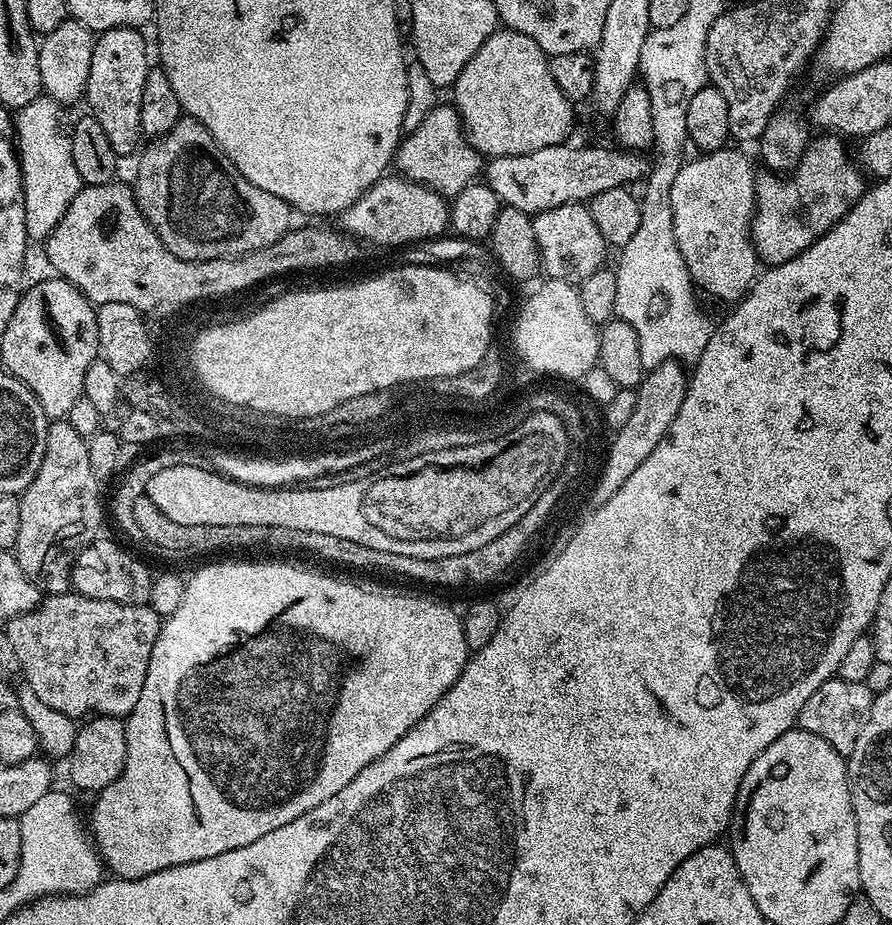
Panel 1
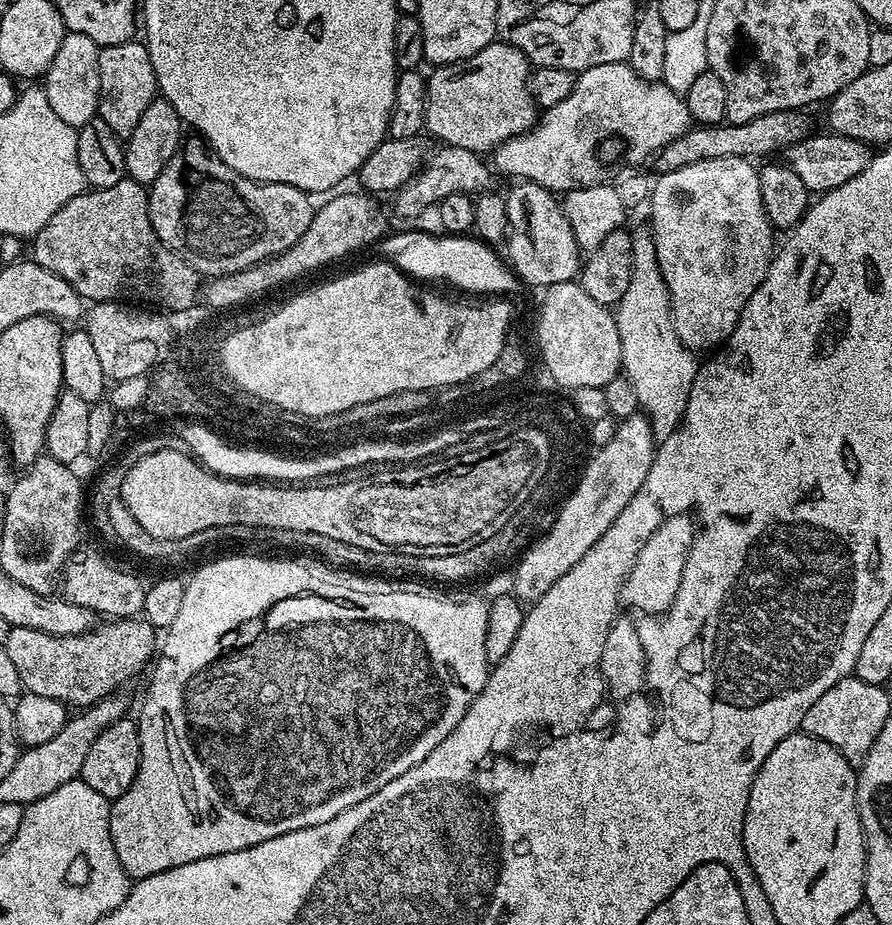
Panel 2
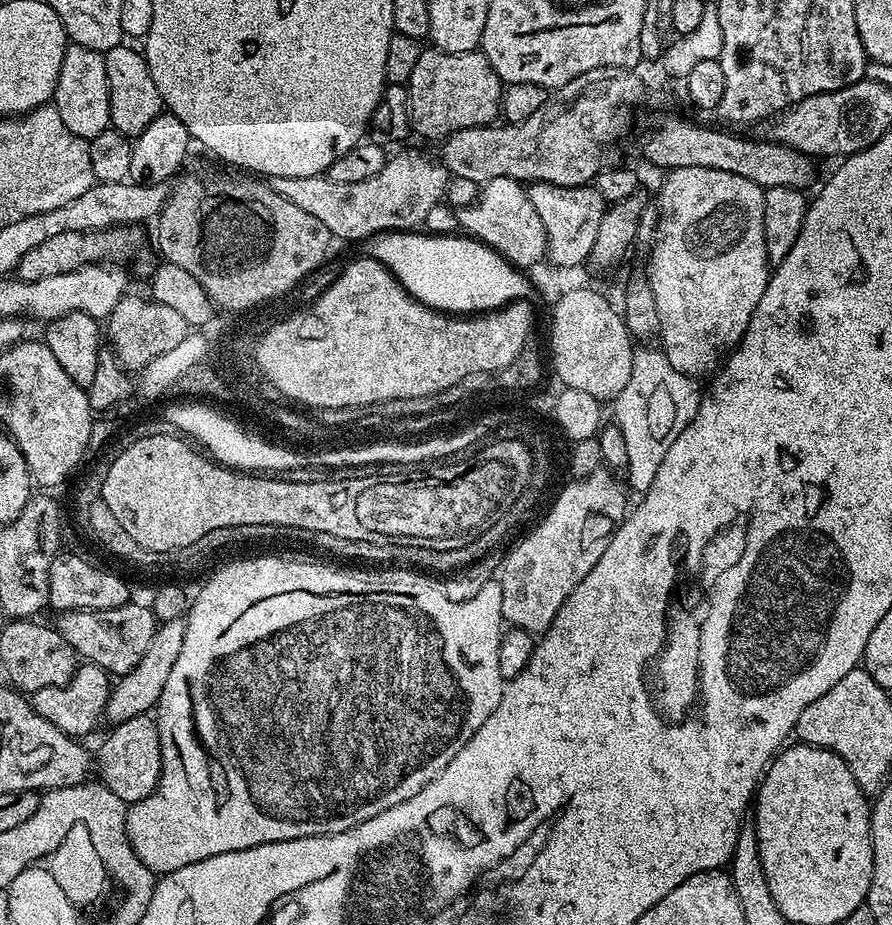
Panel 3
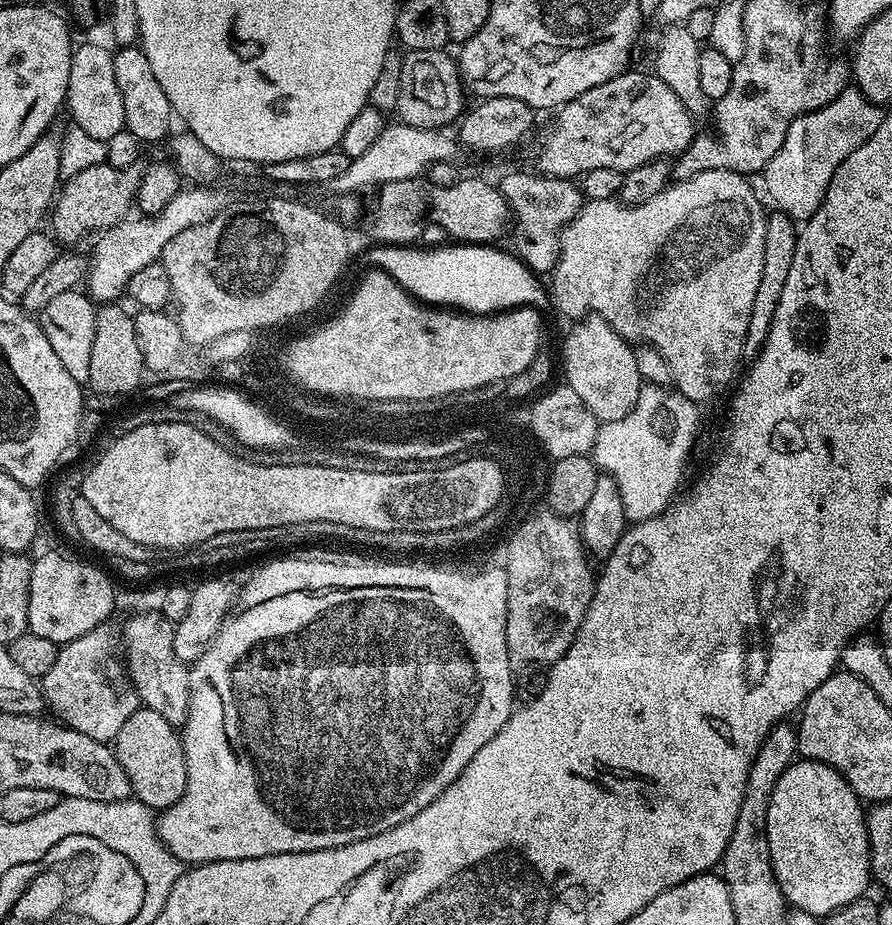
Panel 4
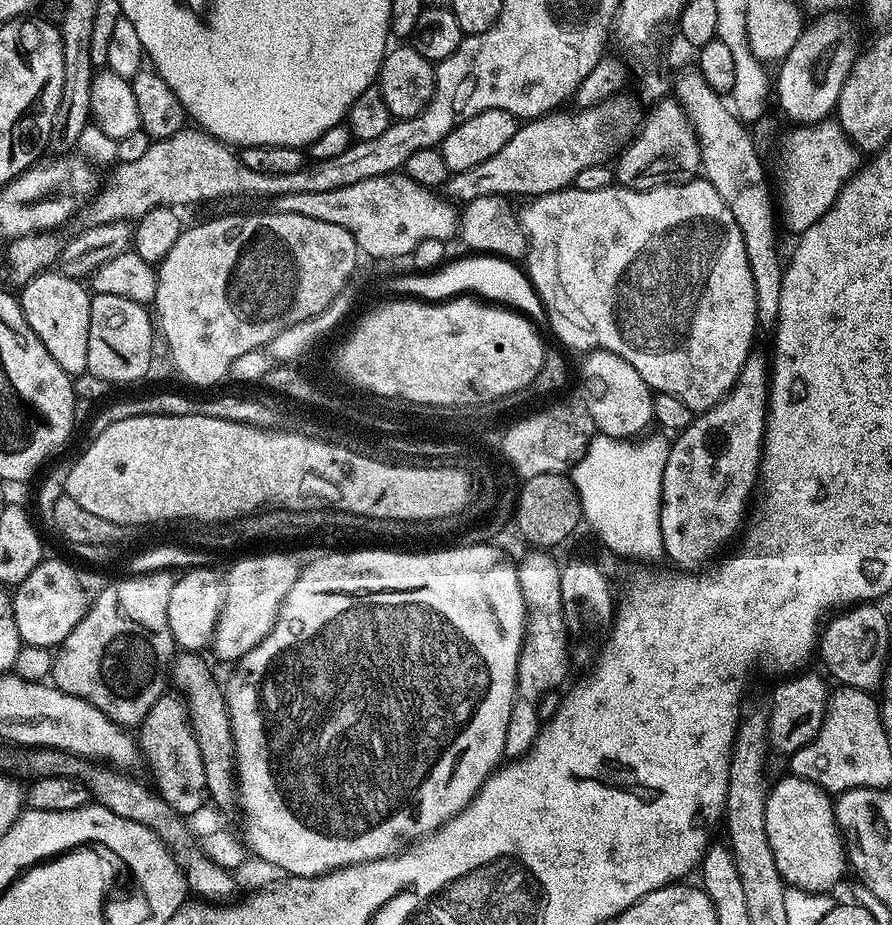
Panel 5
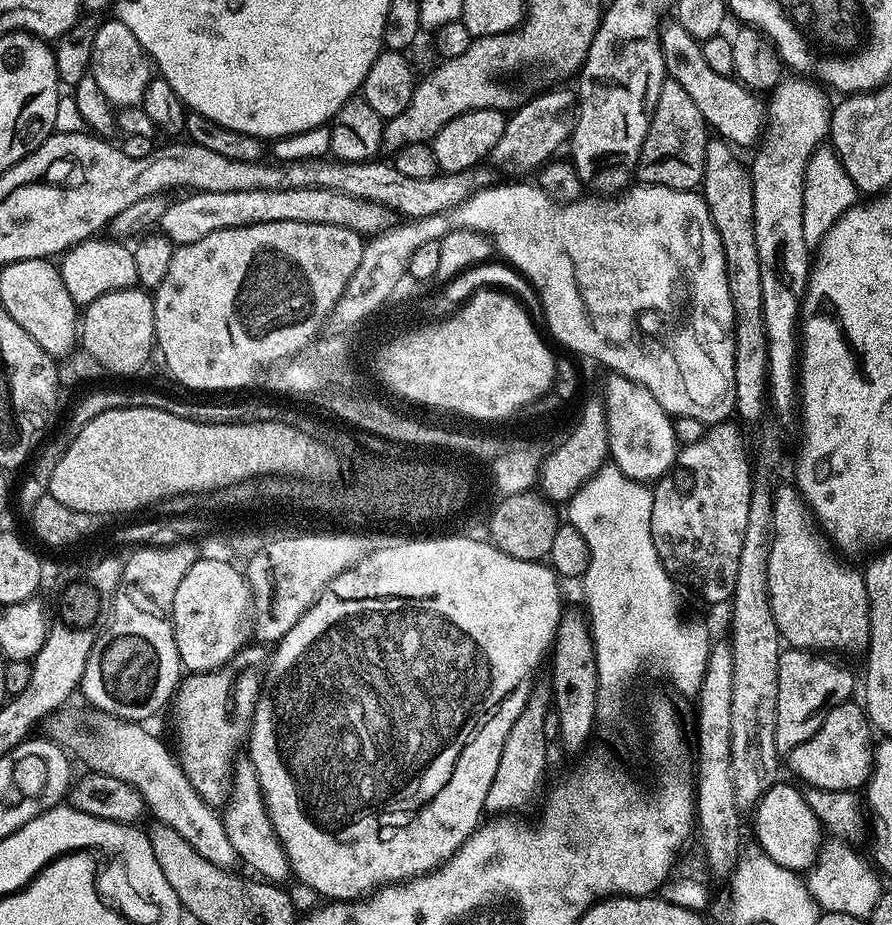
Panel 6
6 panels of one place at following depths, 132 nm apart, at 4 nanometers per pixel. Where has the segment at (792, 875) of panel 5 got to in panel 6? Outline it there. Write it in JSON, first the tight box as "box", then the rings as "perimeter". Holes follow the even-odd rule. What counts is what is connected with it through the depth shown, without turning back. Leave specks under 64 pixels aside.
{"box":[756,783,822,873],"perimeter":[[[776,783],[756,805],[756,840],[760,843],[757,844],[759,851],[775,864],[788,868],[791,872],[803,873],[812,868],[821,851],[822,825],[814,810],[810,810],[804,792],[796,789],[795,783],[792,784]]]}

